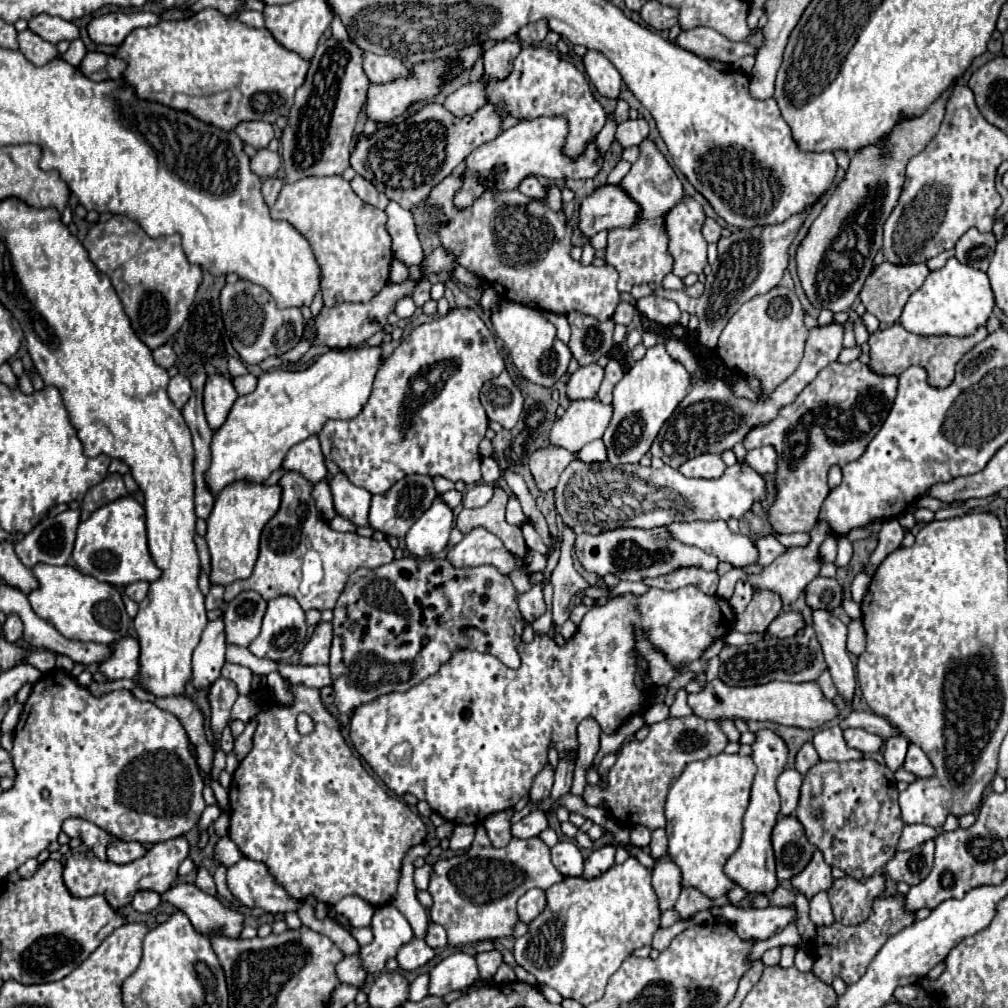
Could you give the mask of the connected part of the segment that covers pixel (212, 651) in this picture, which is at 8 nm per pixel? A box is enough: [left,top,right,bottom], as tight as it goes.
[191,616,225,690]

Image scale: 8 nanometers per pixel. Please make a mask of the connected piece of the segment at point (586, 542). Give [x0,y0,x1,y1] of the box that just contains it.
[575,526,719,582]

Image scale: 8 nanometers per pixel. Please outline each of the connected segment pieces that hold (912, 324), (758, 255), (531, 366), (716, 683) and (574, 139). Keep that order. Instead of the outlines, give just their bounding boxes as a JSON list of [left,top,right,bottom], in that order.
[[899,258,995,336],[655,210,809,348],[491,300,571,388],[689,678,839,730],[487,46,605,156]]

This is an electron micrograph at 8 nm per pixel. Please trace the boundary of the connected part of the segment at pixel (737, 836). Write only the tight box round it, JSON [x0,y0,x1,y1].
[667,754,755,898]

